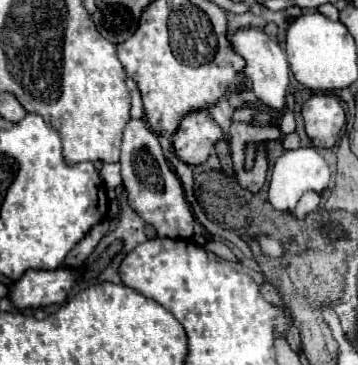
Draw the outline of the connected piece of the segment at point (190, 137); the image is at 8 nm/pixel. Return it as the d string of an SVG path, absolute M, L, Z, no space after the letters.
M199 110L199 112L191 112L181 120L179 130L173 134L173 150L177 154L177 158L181 158L185 164L203 164L209 156L209 152L213 150L213 144L223 136L223 130L211 120L207 110Z

